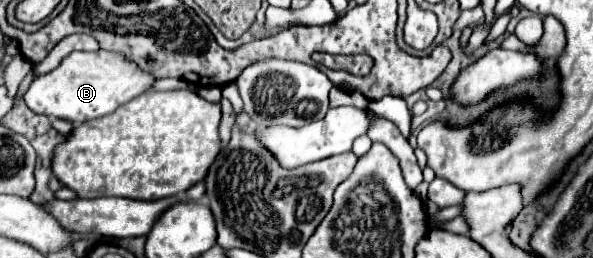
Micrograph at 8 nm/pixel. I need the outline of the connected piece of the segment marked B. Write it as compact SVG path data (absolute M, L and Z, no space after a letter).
M100 49L98 53L72 51L66 55L56 69L46 75L40 75L24 95L26 105L34 113L48 117L68 119L74 125L104 117L112 113L118 105L134 99L136 95L150 89L154 77L140 71L134 63L126 61L122 55Z

